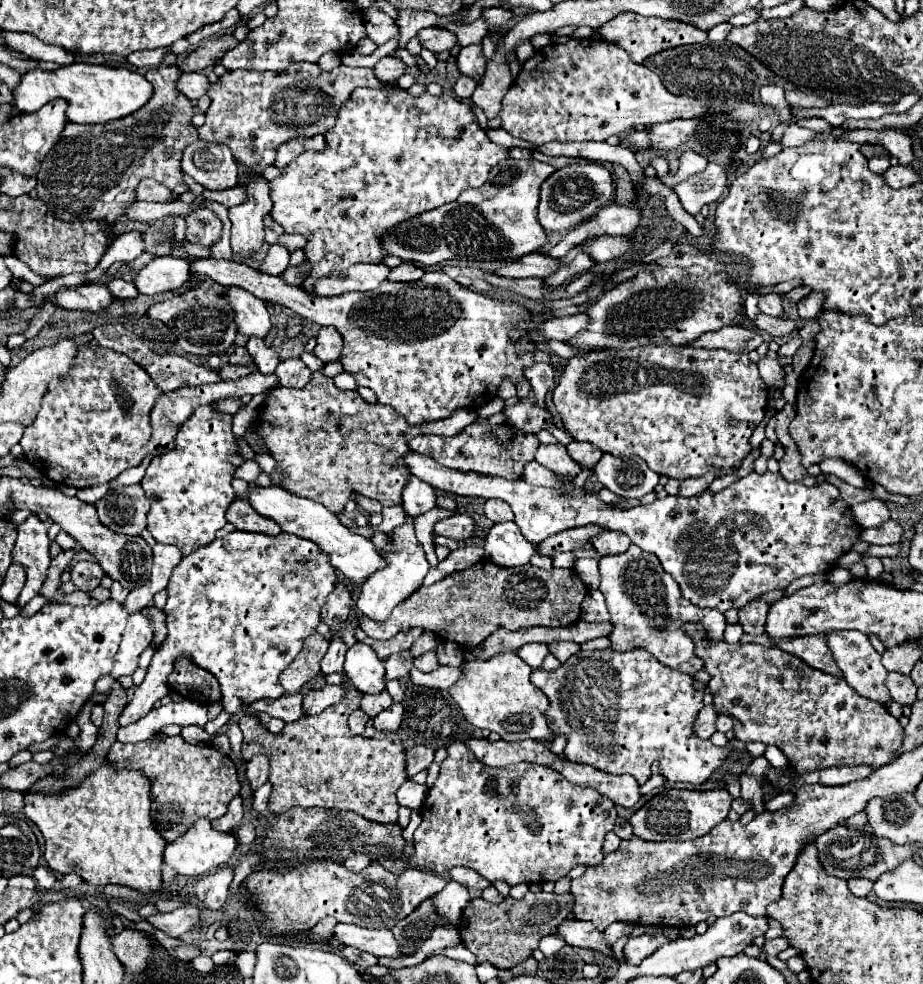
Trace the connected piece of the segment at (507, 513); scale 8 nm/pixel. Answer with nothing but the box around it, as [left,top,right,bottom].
[485,498,513,524]

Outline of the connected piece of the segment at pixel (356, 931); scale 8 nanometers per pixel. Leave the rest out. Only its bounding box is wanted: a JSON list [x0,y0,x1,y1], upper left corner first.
[333,924,399,958]

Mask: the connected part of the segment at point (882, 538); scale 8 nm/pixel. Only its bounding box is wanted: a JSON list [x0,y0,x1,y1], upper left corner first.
[861,520,901,544]

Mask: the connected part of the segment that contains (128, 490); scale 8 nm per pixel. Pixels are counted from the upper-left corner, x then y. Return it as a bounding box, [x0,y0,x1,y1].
[97,484,149,536]

